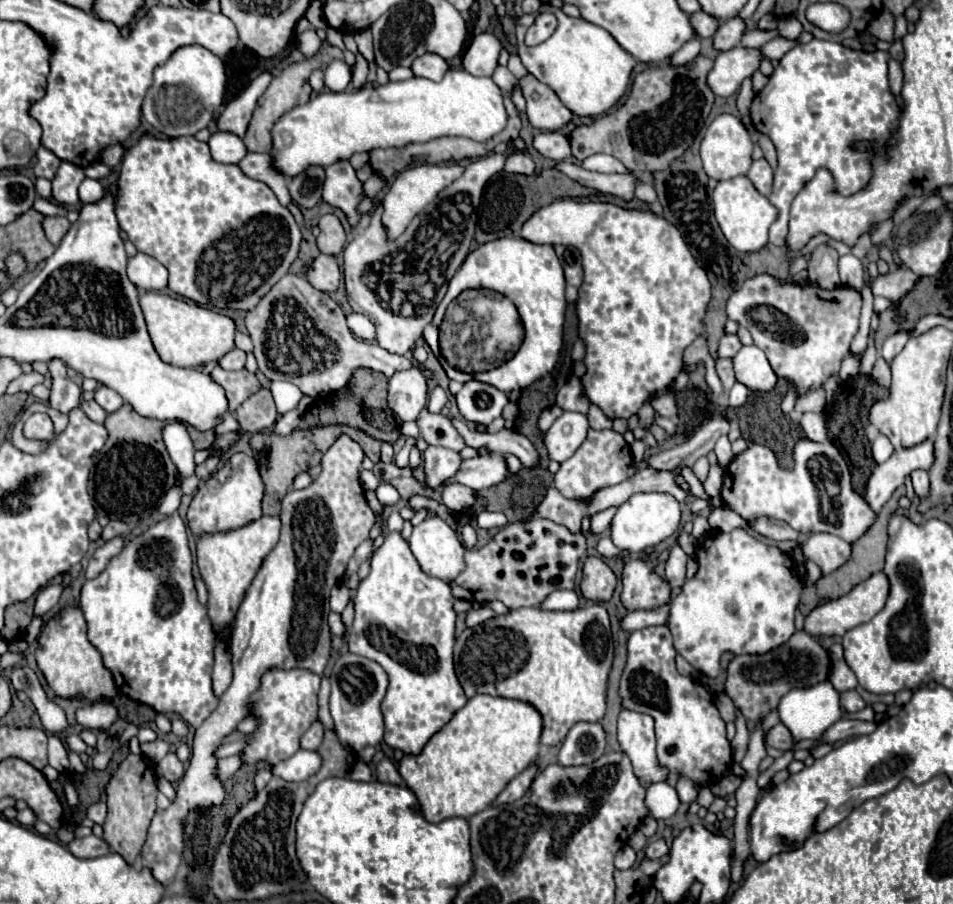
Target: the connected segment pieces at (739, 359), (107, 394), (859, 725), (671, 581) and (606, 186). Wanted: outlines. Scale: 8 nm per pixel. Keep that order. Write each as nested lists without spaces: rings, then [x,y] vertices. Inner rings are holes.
[[[743,346],[737,356],[733,356],[737,382],[745,384],[749,390],[769,392],[777,384],[777,374],[773,372],[765,352],[757,346]]]
[[[101,386],[99,390],[95,390],[95,402],[97,402],[107,414],[113,414],[115,410],[119,410],[119,408],[123,406],[123,398],[121,398],[115,390],[111,390],[111,388],[107,388],[107,386]]]
[[[839,720],[835,722],[827,732],[825,736],[821,736],[819,742],[841,742],[841,740],[847,740],[851,736],[861,736],[861,734],[869,734],[869,732],[875,732],[877,724],[875,722],[865,722],[865,720]]]
[[[673,546],[669,552],[669,558],[665,562],[665,580],[671,588],[681,588],[685,582],[685,564],[687,564],[687,554],[683,552],[681,546]]]
[[[561,160],[561,162],[555,162],[555,168],[559,172],[563,172],[565,176],[569,176],[571,180],[587,186],[587,188],[593,188],[597,192],[607,192],[607,194],[613,194],[613,196],[619,196],[619,198],[625,198],[625,200],[631,200],[633,198],[633,176],[625,176],[625,174],[599,174],[599,172],[591,172],[591,170],[585,170],[573,162],[567,162],[567,160]]]

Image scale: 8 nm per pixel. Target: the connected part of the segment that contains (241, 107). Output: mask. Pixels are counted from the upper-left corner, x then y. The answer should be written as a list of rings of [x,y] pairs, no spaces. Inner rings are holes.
[[[269,72],[261,73],[235,100],[231,100],[221,116],[217,118],[217,128],[221,132],[231,132],[239,138],[245,136],[245,130],[249,126],[253,108],[257,104],[257,98],[265,92],[273,76]]]

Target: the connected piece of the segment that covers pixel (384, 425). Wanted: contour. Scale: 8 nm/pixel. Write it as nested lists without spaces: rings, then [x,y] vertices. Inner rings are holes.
[[[359,368],[351,376],[349,384],[353,388],[353,396],[351,398],[345,394],[345,390],[341,390],[341,392],[337,392],[335,406],[329,406],[327,400],[321,400],[315,406],[315,412],[305,412],[303,414],[301,428],[315,428],[315,426],[329,426],[329,424],[347,424],[347,426],[353,426],[357,430],[363,430],[365,434],[369,434],[371,438],[375,438],[379,442],[393,444],[395,440],[399,440],[401,438],[399,422],[395,420],[393,412],[383,406],[381,392],[375,388],[377,386],[377,372],[373,372],[369,368]]]

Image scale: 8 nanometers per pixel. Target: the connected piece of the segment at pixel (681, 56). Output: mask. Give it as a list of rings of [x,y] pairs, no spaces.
[[[697,38],[690,40],[683,45],[683,48],[681,48],[679,52],[673,54],[673,58],[671,58],[671,66],[685,66],[685,64],[691,64],[691,62],[697,58],[700,49],[701,43]]]

